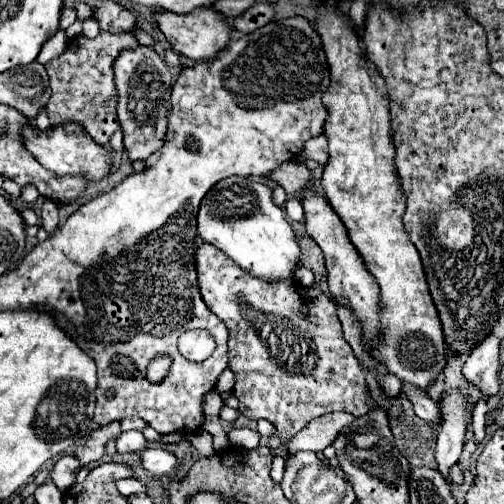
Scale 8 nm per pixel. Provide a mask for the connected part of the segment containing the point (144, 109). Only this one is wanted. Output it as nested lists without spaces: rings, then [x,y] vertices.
[[[138,46],[134,50],[126,50],[114,64],[116,70],[116,88],[120,92],[118,100],[118,120],[124,132],[124,146],[128,150],[130,162],[146,160],[150,154],[162,148],[168,128],[168,112],[170,112],[170,88],[172,88],[172,72],[166,62],[154,50],[146,46]]]

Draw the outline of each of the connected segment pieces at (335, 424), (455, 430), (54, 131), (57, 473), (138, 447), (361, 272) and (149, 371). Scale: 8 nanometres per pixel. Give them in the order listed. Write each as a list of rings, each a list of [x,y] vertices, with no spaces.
[[[346,412],[326,414],[318,420],[312,420],[312,424],[306,424],[306,428],[302,428],[302,432],[298,432],[292,440],[288,440],[286,448],[290,452],[310,450],[310,452],[320,454],[326,446],[330,446],[334,442],[340,428],[344,428],[346,424],[352,424],[352,422],[354,422],[354,416],[350,416]]]
[[[452,390],[444,400],[442,400],[442,424],[438,426],[438,444],[434,450],[438,472],[452,482],[450,478],[450,468],[458,462],[462,454],[462,440],[464,432],[468,426],[468,416],[466,416],[466,398],[458,394],[458,390]]]
[[[28,124],[22,128],[22,136],[26,150],[56,176],[84,176],[90,182],[98,182],[110,172],[112,152],[86,136],[86,132],[78,124],[50,128],[48,132],[40,132],[34,124]]]
[[[64,456],[64,458],[60,458],[60,460],[54,464],[54,468],[52,468],[52,472],[50,472],[50,478],[52,478],[52,482],[58,486],[58,490],[66,492],[66,490],[76,482],[76,476],[74,476],[76,470],[80,470],[78,460],[76,460],[74,456]]]
[[[128,430],[128,432],[122,432],[116,438],[116,448],[118,448],[120,454],[142,452],[146,448],[146,440],[144,440],[144,436],[138,430]]]
[[[306,190],[304,198],[302,198],[302,204],[304,204],[306,232],[308,232],[310,238],[314,238],[314,242],[324,252],[330,294],[338,304],[344,304],[344,306],[352,308],[358,314],[358,318],[364,324],[364,344],[370,352],[370,344],[372,344],[372,340],[376,338],[376,332],[378,332],[378,284],[374,282],[372,274],[366,270],[360,254],[356,252],[356,248],[352,246],[352,242],[346,234],[346,228],[344,228],[342,220],[334,212],[334,208],[330,208],[328,200],[324,196],[320,196],[318,192]]]
[[[166,354],[156,356],[146,368],[146,378],[152,383],[161,382],[168,373],[170,365],[170,356],[166,356]]]

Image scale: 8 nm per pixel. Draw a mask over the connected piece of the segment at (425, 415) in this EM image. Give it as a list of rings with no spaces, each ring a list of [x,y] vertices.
[[[404,384],[404,386],[406,386],[406,394],[408,394],[410,402],[414,404],[416,416],[420,416],[424,422],[428,422],[432,426],[438,426],[440,424],[440,412],[438,412],[438,406],[430,400],[430,396],[412,384]]]

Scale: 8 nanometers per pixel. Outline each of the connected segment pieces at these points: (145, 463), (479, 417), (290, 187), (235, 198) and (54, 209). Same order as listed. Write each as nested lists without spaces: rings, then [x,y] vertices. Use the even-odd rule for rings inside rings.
[[[162,448],[144,450],[140,454],[140,464],[142,464],[142,468],[146,468],[148,472],[158,474],[158,476],[162,476],[162,474],[172,476],[172,474],[176,474],[176,468],[178,468],[176,456],[166,452],[166,450],[162,450]]]
[[[482,398],[478,400],[472,414],[472,429],[476,444],[482,443],[485,437],[485,414],[487,412],[487,402]]]
[[[288,160],[286,164],[282,164],[282,168],[276,168],[268,174],[268,178],[272,182],[276,182],[278,186],[282,186],[286,190],[286,194],[296,194],[296,190],[306,190],[308,182],[310,182],[310,170],[304,164],[298,164],[296,160]]]
[[[244,176],[220,180],[202,198],[196,220],[198,236],[220,248],[250,274],[268,282],[292,278],[300,260],[300,246],[292,226],[284,218],[284,210],[272,202],[272,190],[266,184]]]
[[[46,200],[42,206],[42,214],[40,214],[40,226],[52,234],[58,228],[58,206],[52,200]]]

